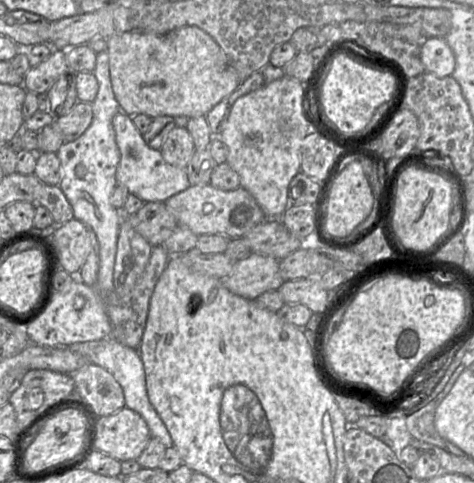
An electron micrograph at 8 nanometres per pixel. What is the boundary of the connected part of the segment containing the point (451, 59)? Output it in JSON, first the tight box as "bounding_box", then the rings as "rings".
{"bounding_box":[420,38,455,78],"rings":[[[424,38],[420,58],[425,71],[439,78],[451,76],[455,70],[455,56],[445,38]]]}

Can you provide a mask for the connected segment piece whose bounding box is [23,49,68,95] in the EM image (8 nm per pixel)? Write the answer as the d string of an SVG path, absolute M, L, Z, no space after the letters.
M53 49L50 56L24 76L23 87L36 95L47 93L55 81L68 69L66 51Z

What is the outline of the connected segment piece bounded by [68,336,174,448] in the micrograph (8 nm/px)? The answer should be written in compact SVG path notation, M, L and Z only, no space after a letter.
M110 336L100 340L73 343L68 348L72 352L85 357L88 362L96 364L110 372L123 390L125 406L136 411L144 418L149 427L151 437L159 440L166 448L174 446L165 424L148 399L145 370L138 349L125 346Z

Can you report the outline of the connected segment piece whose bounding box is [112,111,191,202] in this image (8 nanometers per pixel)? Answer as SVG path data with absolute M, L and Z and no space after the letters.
M119 111L112 120L116 134L116 143L121 158L116 171L117 183L127 187L131 194L144 202L165 202L191 186L186 170L167 163L160 150L147 145L143 134L133 123L132 117Z

